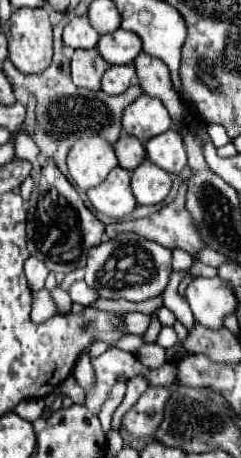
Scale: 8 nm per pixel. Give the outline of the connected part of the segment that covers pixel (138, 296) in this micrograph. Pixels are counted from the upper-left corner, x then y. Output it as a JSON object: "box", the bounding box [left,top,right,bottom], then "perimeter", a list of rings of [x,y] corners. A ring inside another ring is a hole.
{"box":[86,233,172,301],"perimeter":[[[118,233],[114,239],[106,239],[100,245],[92,247],[88,251],[88,263],[86,263],[86,283],[92,287],[102,299],[126,299],[126,301],[146,301],[156,295],[160,295],[170,279],[172,273],[172,251],[158,245],[156,241],[150,241],[136,233]]]}

